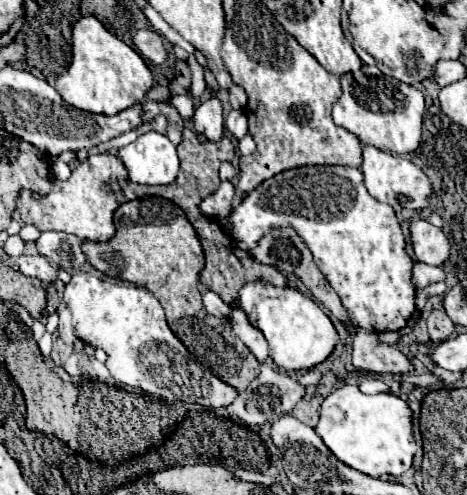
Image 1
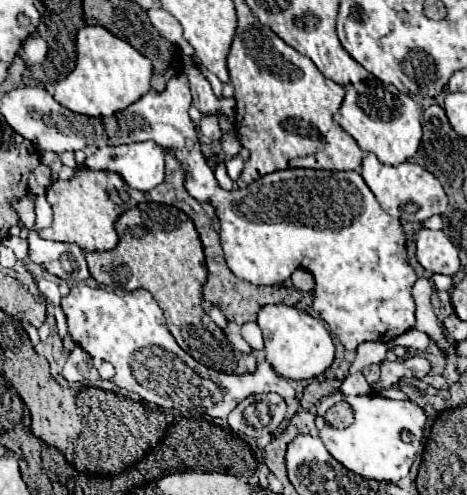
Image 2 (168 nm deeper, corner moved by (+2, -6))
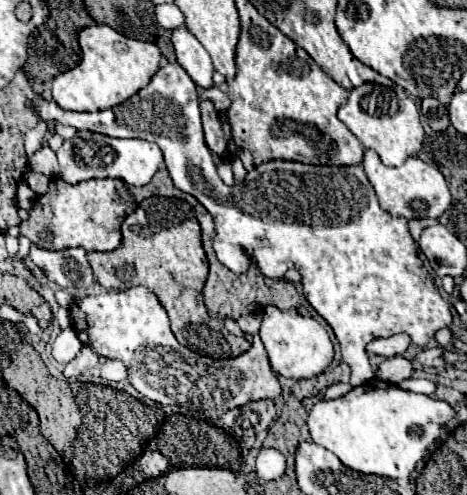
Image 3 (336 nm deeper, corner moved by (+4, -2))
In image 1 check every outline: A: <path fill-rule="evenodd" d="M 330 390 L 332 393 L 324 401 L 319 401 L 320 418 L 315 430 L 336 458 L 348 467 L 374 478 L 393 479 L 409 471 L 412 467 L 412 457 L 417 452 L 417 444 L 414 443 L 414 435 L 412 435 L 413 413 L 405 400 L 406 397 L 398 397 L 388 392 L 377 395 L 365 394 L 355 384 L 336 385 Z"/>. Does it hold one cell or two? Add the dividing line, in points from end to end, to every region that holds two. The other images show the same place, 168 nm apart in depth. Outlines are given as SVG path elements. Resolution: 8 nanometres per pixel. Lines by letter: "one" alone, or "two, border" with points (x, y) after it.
A: one

